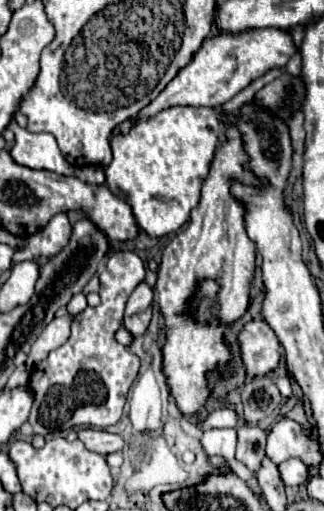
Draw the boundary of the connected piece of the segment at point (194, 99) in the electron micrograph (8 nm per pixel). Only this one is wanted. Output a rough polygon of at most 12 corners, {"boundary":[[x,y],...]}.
{"boundary":[[250,29],[204,39],[192,61],[126,133],[174,105],[218,107],[296,45],[290,31]]}

